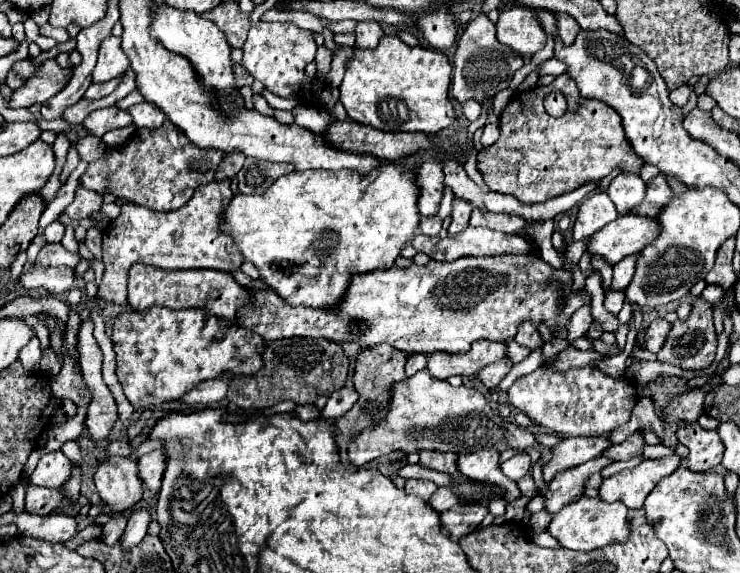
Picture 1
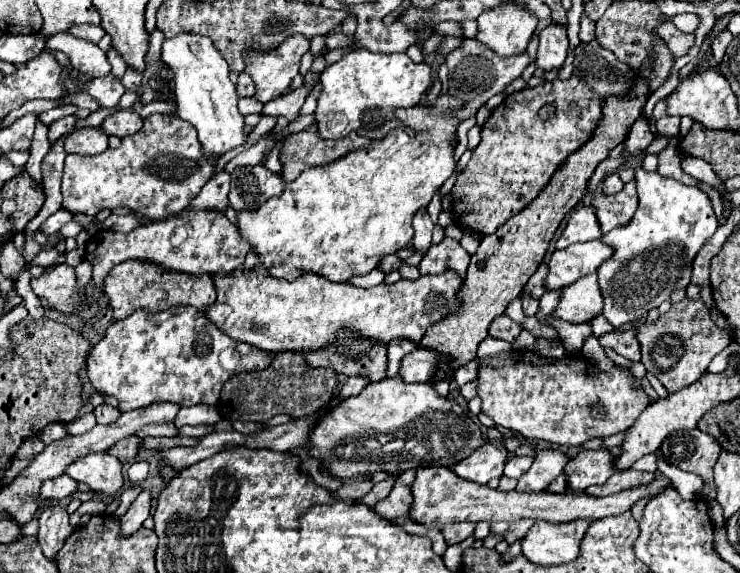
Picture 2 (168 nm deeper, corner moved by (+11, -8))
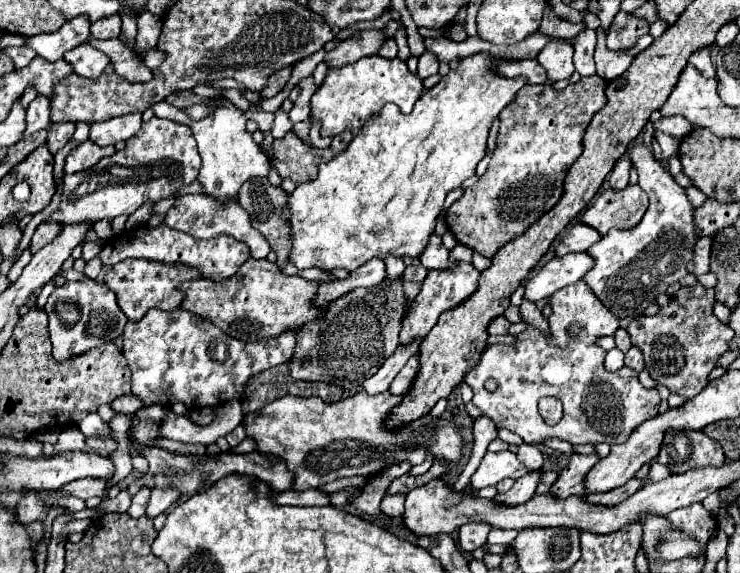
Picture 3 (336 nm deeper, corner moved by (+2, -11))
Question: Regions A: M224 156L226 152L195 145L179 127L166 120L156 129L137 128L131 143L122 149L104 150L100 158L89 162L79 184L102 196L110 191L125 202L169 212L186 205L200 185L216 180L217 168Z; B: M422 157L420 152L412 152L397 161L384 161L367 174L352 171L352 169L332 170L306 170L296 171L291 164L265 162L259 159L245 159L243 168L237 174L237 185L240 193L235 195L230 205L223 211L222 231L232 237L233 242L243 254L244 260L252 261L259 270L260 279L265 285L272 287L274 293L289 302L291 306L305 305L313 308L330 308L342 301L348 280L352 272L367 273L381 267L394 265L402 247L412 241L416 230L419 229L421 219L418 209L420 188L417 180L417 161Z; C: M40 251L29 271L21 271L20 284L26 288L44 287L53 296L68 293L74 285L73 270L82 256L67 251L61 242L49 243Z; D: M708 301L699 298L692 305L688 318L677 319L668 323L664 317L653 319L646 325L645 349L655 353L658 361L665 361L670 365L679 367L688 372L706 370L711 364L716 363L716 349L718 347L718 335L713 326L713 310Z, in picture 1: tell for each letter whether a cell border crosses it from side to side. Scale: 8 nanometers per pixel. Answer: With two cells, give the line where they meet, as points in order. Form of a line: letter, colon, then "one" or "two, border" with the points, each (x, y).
A: one
B: two, border (294, 170), (279, 176), (262, 193), (240, 193)
C: two, border (36, 261), (43, 266), (63, 265), (69, 267), (72, 271)
D: two, border (670, 323), (666, 337), (656, 354)

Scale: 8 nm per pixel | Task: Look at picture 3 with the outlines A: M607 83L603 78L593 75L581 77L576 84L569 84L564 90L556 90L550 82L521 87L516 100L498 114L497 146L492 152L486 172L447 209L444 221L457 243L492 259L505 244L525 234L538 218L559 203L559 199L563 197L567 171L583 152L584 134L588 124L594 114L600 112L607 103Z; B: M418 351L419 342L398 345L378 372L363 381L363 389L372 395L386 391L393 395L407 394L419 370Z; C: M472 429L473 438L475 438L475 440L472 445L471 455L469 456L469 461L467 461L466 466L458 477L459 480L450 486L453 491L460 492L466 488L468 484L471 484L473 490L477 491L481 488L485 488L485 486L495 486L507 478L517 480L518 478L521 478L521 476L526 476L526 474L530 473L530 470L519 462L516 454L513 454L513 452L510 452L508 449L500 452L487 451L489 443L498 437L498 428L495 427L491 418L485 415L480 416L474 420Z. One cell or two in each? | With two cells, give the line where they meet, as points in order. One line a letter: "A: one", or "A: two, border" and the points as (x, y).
A: one
B: two, border (417, 355), (413, 355), (398, 370), (388, 385), (388, 390)
C: two, border (488, 451), (470, 476), (470, 483)

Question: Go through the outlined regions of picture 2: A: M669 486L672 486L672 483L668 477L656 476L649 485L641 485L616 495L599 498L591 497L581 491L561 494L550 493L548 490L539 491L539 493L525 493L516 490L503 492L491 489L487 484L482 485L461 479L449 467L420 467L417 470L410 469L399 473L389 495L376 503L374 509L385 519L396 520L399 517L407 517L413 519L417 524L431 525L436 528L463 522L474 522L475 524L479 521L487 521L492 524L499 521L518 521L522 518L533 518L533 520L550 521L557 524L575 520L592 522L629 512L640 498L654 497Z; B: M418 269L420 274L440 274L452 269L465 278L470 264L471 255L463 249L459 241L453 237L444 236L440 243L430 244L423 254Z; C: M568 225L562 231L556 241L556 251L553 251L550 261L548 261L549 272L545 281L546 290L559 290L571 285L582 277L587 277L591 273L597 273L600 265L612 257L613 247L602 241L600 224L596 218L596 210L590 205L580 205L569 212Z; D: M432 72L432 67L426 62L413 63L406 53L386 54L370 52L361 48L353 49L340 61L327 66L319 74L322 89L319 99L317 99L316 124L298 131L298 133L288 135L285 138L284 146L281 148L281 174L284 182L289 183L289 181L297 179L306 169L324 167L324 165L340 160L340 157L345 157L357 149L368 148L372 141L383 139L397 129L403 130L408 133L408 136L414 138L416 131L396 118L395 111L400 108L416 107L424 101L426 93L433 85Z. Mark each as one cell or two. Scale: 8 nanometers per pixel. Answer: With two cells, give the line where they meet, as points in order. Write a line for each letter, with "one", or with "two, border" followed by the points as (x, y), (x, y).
A: two, border (416, 470), (410, 485), (412, 502), (408, 509), (409, 517)
B: one
C: two, border (600, 238), (578, 241), (566, 248), (557, 250)
D: two, border (316, 123), (317, 131), (324, 138), (339, 139), (355, 131), (371, 141)

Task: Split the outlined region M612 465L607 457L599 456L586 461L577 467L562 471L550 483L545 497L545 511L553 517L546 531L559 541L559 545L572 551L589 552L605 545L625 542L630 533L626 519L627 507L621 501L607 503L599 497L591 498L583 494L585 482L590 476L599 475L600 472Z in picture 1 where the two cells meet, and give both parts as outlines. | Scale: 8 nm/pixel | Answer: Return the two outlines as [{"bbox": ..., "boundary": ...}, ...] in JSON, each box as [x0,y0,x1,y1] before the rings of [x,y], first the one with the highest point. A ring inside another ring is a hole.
[{"bbox":[543,456,612,516],"boundary":[[[599,456],[559,473],[550,483],[547,493],[543,495],[545,497],[545,511],[555,516],[555,513],[562,507],[570,505],[571,502],[584,496],[585,482],[590,476],[599,475],[607,465],[612,465],[612,461],[607,457]]]},{"bbox":[546,496,630,552],"boundary":[[[582,496],[555,513],[546,531],[549,531],[565,549],[579,552],[593,551],[611,543],[627,540],[630,533],[626,519],[627,509],[621,501],[607,503],[599,497]]]}]

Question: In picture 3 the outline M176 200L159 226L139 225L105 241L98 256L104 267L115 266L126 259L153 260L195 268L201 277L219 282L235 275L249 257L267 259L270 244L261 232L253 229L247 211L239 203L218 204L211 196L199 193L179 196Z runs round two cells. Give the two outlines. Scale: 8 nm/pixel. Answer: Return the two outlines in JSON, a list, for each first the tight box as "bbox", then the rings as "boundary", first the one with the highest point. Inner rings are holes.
[{"bbox":[164,193,271,259],"boundary":[[[199,193],[179,196],[176,200],[175,205],[166,212],[167,216],[164,218],[166,226],[202,240],[219,235],[229,235],[249,247],[251,258],[267,259],[267,255],[271,252],[270,244],[261,232],[253,229],[247,211],[239,203],[218,204],[217,200],[214,200],[211,196]]]},{"bbox":[98,223,249,282],"boundary":[[[165,223],[154,228],[139,225],[131,230],[124,230],[105,241],[105,246],[98,256],[105,268],[115,266],[126,259],[144,259],[167,265],[185,265],[197,269],[201,277],[212,280],[212,282],[228,280],[230,276],[237,273],[245,261],[249,260],[249,257],[249,247],[229,235],[219,235],[202,240],[170,228]]]}]

